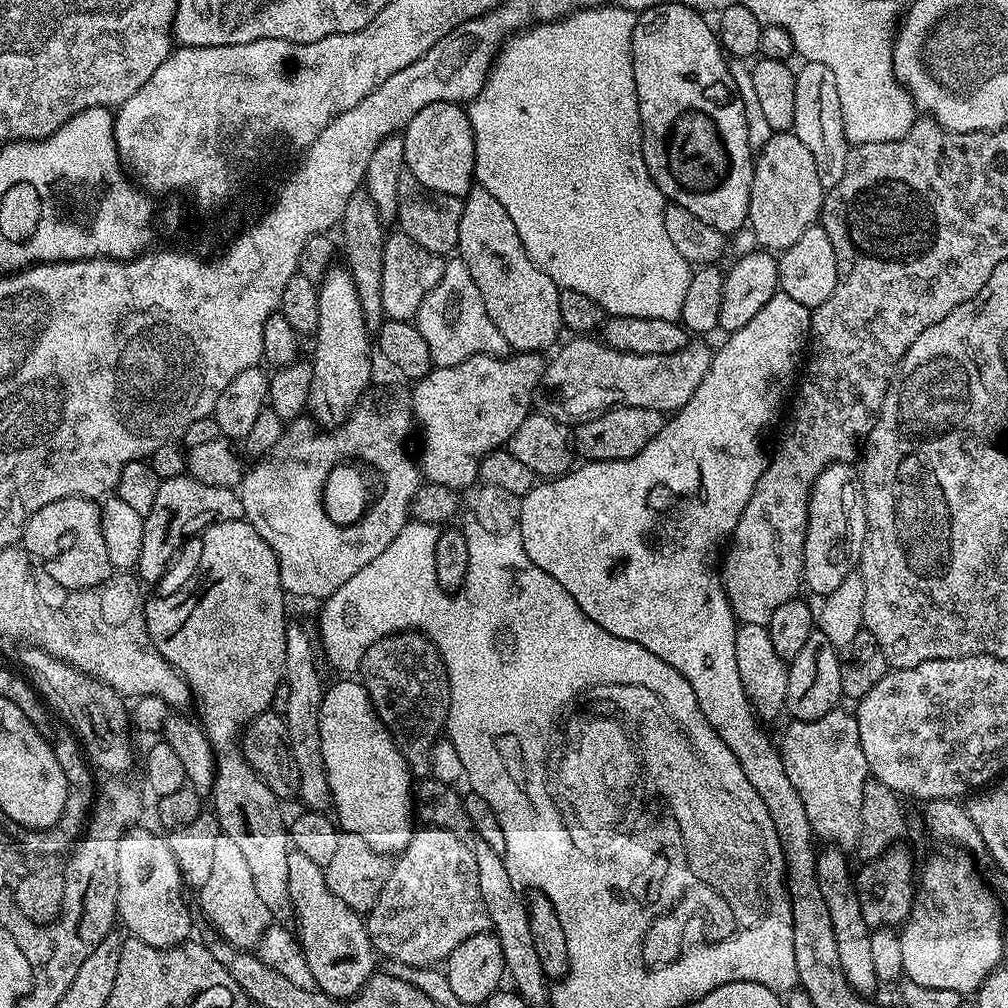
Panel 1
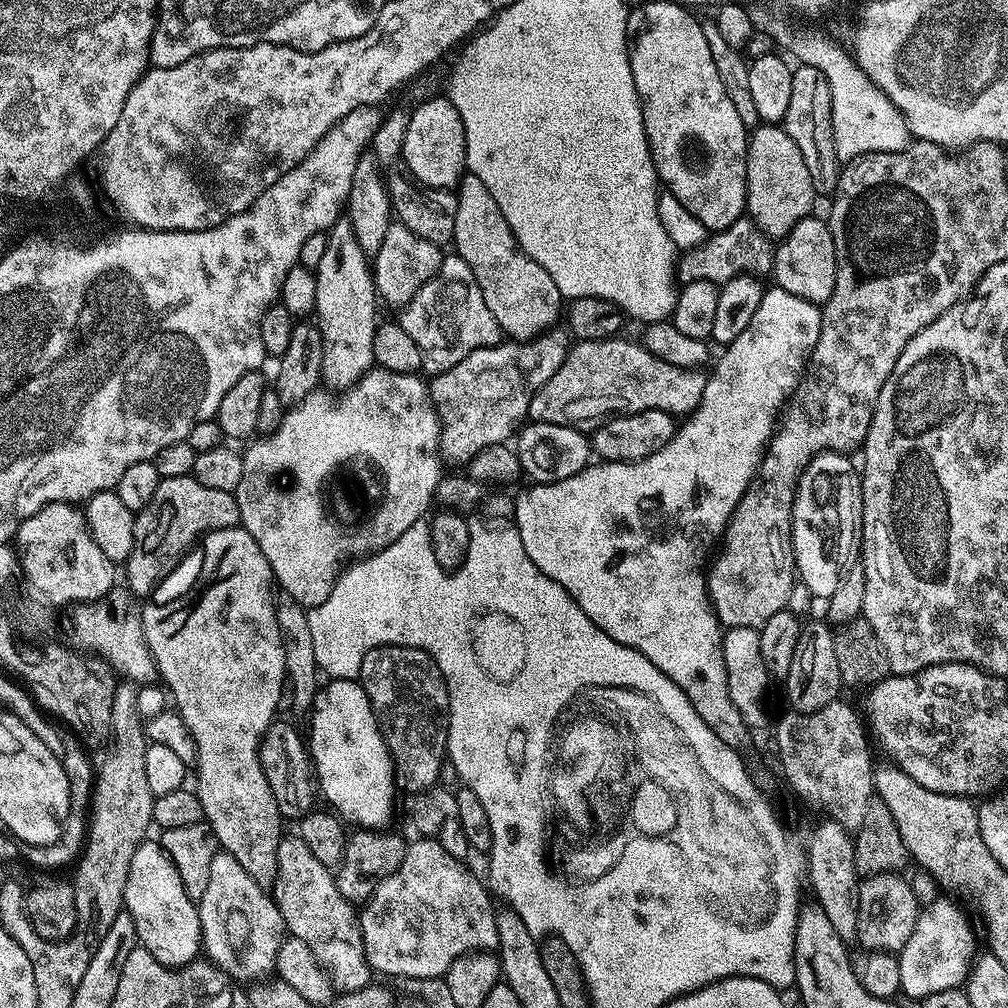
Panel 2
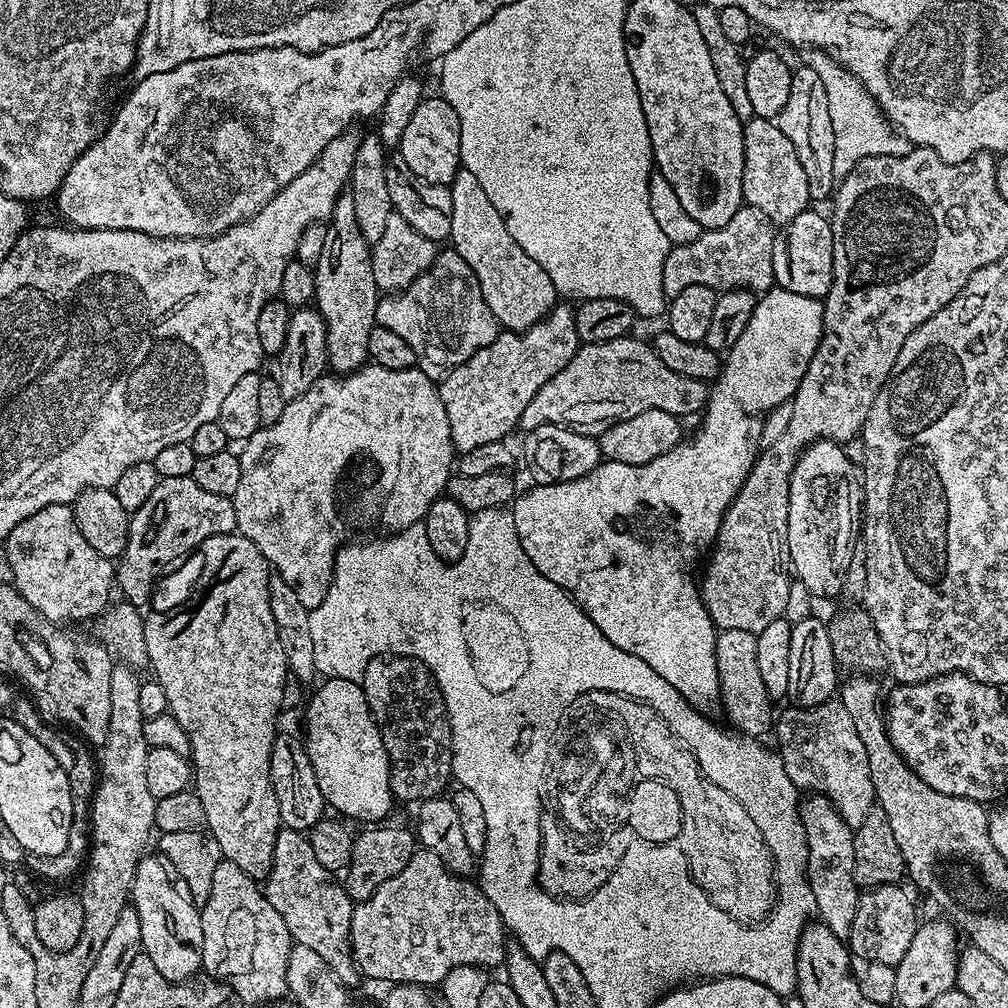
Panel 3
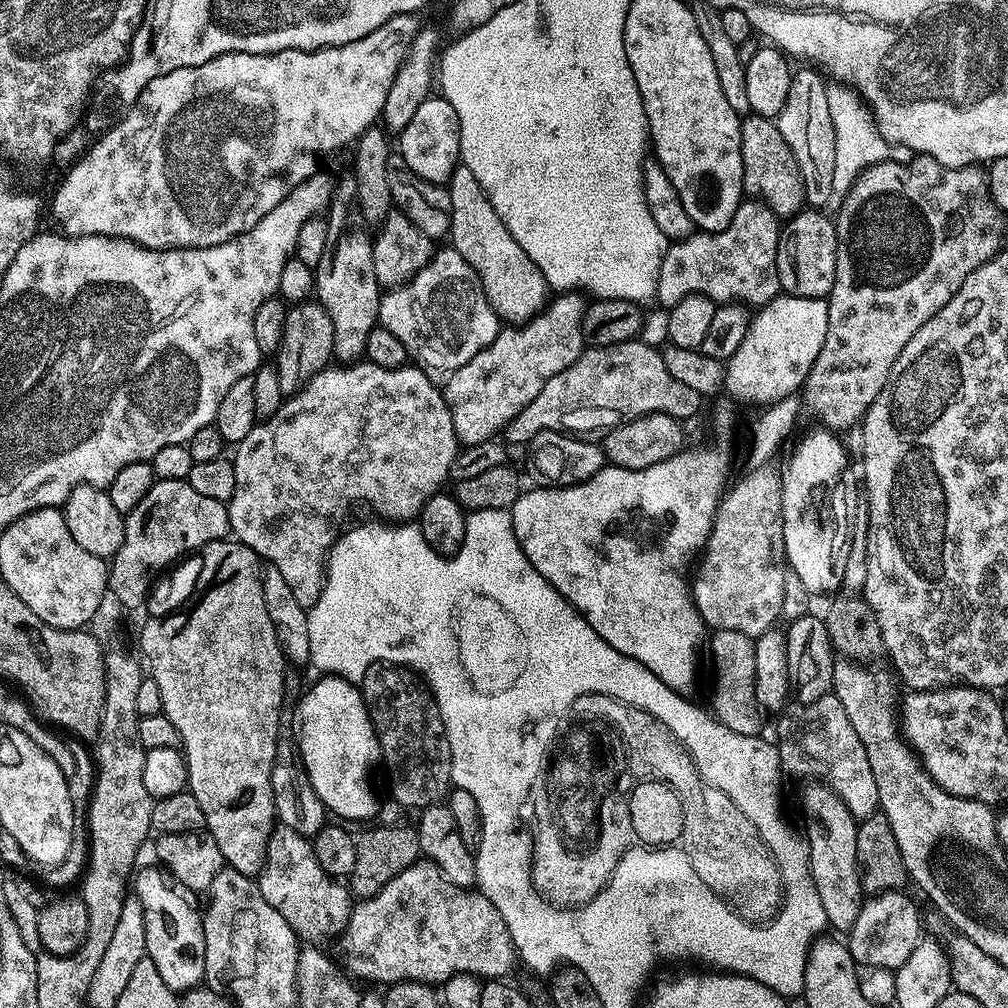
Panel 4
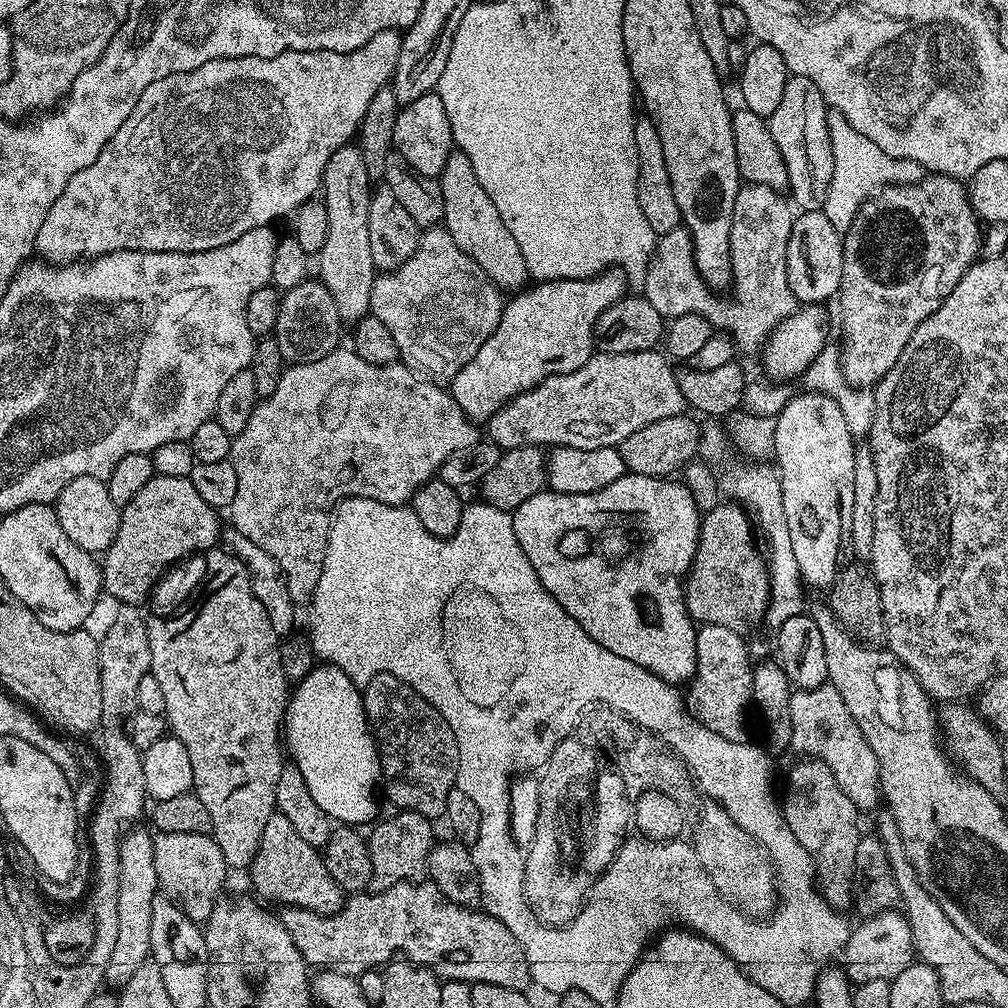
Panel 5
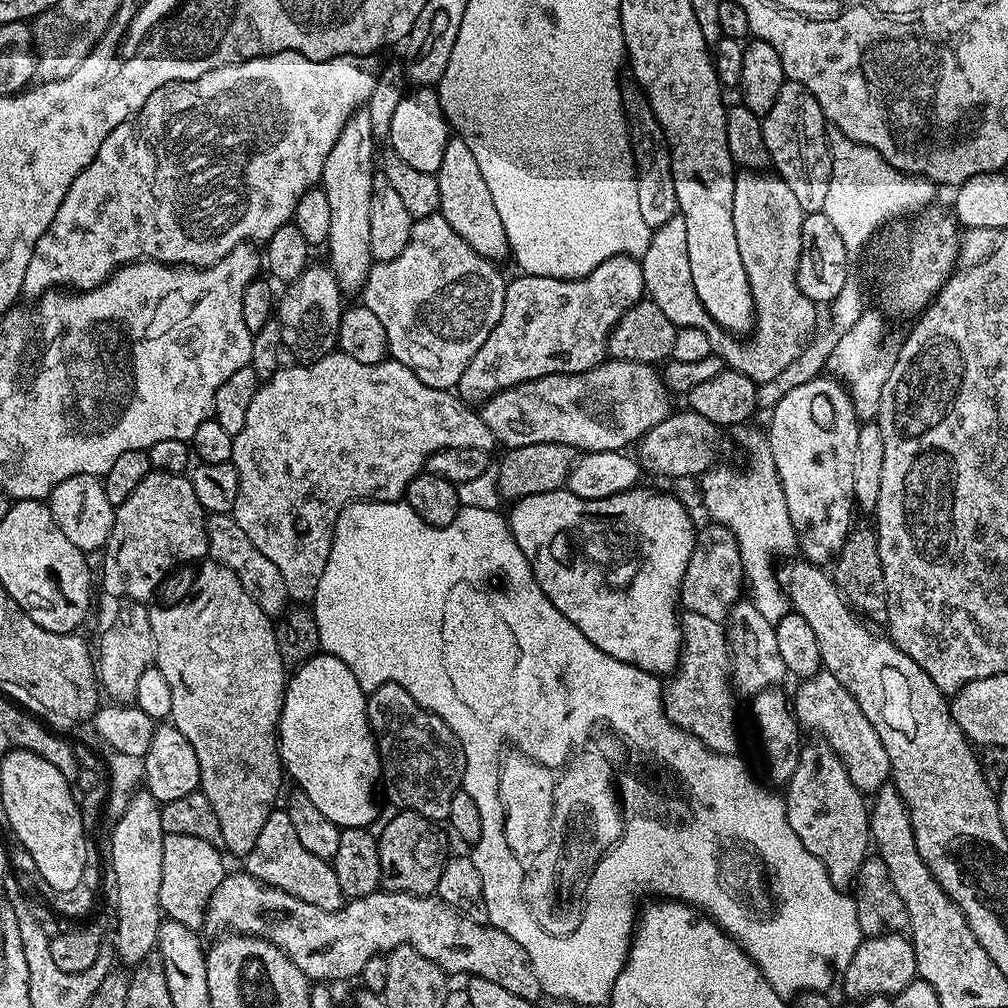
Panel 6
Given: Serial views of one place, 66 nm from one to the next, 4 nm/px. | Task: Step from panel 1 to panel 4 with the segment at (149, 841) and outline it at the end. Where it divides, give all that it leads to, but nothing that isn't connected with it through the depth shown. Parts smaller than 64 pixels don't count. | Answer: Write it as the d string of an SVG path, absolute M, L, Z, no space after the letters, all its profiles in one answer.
M141 867L134 878L134 894L142 902L146 918L146 954L158 969L158 975L170 990L187 994L201 987L206 966L204 921L199 911L192 909L189 897L178 887L163 867Z

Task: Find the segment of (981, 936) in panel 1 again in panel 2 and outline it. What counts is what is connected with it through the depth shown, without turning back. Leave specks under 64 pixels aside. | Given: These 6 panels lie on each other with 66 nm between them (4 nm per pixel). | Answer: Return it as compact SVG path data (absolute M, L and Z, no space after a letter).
M936 900L932 905L925 907L920 913L918 922L914 926L914 934L910 934L910 942L898 953L900 957L900 969L902 970L902 982L900 992L903 995L923 998L934 994L938 990L950 990L959 988L968 979L968 973L977 959L976 940L972 937L972 924L968 916L956 904L948 900Z

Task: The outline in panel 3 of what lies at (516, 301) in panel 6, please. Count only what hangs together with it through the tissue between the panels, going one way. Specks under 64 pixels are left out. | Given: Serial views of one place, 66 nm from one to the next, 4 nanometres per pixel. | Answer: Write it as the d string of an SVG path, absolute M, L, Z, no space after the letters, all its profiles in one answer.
M557 303L547 318L538 321L525 332L501 331L496 340L490 342L490 346L478 350L478 354L456 365L445 375L448 377L444 381L439 381L438 391L446 410L446 418L450 420L450 438L457 453L463 454L484 443L498 443L508 438L512 427L515 429L519 425L522 410L530 406L534 394L538 394L538 390L542 390L542 386L546 386L546 382L554 378L554 374L558 374L558 370L562 370L570 358L574 358L581 345L576 329L576 313L564 304L567 303Z

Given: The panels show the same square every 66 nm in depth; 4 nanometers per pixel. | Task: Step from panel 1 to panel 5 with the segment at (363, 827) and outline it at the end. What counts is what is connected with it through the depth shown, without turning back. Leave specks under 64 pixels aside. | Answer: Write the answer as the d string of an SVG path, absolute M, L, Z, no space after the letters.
M317 663L310 670L310 674L306 674L306 678L302 678L291 689L288 698L288 711L284 714L284 723L282 725L282 740L286 745L286 752L290 755L291 763L295 764L296 769L302 774L302 779L306 782L314 802L318 802L318 806L322 806L322 810L326 810L326 814L331 816L333 821L339 822L344 826L364 826L360 824L371 825L377 819L376 816L376 792L378 796L378 785L381 783L380 775L380 752L376 748L376 737L372 734L372 729L364 715L364 698L361 689L357 688L356 683L349 678L345 672L338 670L336 664Z

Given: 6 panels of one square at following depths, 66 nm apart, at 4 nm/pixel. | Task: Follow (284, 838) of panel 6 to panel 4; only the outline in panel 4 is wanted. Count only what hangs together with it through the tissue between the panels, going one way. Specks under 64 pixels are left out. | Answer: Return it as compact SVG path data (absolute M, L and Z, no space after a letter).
M277 823L270 834L270 842L266 846L264 869L258 877L260 893L297 934L304 932L312 936L330 936L343 931L354 907L353 897L349 889L344 888L337 877L326 874L322 866L318 866L318 858L312 849L312 840L298 834L298 830L290 830L290 826Z

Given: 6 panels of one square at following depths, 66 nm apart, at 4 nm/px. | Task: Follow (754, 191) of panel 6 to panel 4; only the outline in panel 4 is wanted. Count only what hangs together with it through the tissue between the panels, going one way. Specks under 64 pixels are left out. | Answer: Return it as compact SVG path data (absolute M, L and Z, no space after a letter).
M757 198L741 200L738 210L726 230L709 236L693 234L669 243L662 258L662 266L658 270L655 299L661 300L665 309L674 307L687 296L708 296L720 306L731 305L733 302L740 306L747 306L746 304L768 305L782 292L776 265L781 227L781 217L777 216L764 200Z

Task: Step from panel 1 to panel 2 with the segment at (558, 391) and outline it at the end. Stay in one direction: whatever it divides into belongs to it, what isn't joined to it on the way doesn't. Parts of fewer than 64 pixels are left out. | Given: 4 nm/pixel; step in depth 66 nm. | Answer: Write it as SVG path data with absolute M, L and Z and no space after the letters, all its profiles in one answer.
M620 339L582 340L573 343L562 366L558 366L554 378L547 380L534 394L528 407L527 419L541 424L571 425L573 422L580 422L576 420L599 421L609 414L627 414L642 410L662 410L669 412L674 418L684 418L695 410L698 402L702 402L702 394L706 390L709 377L707 371L670 366L670 362L662 362L662 358L650 354L643 343L631 344L628 340Z

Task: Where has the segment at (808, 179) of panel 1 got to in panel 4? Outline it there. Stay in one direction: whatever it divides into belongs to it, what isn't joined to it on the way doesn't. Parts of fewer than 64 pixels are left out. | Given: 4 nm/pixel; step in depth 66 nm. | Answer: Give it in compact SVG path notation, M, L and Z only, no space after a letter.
M748 114L740 121L742 134L742 170L744 191L749 197L768 203L777 216L791 218L805 207L804 187L798 170L798 162L782 138L779 123L766 116Z

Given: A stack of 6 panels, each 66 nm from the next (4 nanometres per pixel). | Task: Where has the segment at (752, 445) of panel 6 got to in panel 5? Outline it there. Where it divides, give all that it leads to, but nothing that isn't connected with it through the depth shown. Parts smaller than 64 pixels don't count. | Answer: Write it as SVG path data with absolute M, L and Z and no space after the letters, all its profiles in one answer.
M706 418L700 423L700 434L699 434L699 450L697 455L701 458L702 462L710 462L706 468L709 477L712 480L720 480L722 488L733 494L733 501L745 504L745 507L751 512L754 517L755 523L759 528L759 531L763 534L766 533L768 540L769 552L766 552L768 557L769 565L769 580L771 582L771 597L768 600L767 614L765 616L765 625L769 625L772 630L780 628L783 622L786 622L789 618L798 617L805 613L806 608L804 604L806 602L804 598L804 591L806 591L803 583L803 577L798 570L798 562L795 561L794 546L791 545L789 520L786 518L785 506L782 503L782 492L779 473L775 470L773 465L766 462L751 462L744 459L735 449L730 442L724 425L721 421Z

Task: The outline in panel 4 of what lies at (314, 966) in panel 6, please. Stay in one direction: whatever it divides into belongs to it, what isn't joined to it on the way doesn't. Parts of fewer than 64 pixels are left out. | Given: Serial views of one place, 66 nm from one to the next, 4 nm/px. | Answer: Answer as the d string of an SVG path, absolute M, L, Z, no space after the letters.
M423 858L402 870L402 874L390 878L378 894L361 899L353 907L348 925L339 933L338 939L339 963L357 981L368 980L364 982L376 986L391 986L401 980L417 980L420 984L440 986L445 980L454 978L454 974L470 974L496 982L507 977L504 975L518 964L516 947L510 938L510 930L506 930L506 922L502 922L502 914L494 910L492 903L479 890L458 888L446 882L438 866Z

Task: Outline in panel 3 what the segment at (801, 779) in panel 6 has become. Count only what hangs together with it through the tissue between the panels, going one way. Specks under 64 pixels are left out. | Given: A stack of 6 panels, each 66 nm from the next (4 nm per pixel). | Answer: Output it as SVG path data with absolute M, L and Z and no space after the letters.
M812 794L807 797L808 801L800 808L800 820L802 825L802 831L804 837L808 839L808 891L814 894L816 899L816 912L818 913L819 919L828 927L830 930L834 930L836 935L841 938L847 938L852 933L852 927L854 926L854 914L858 914L858 906L860 905L860 894L862 891L861 885L856 883L854 878L854 838L852 837L853 829L849 824L846 823L840 816L840 812L833 806L832 801L827 796L819 794Z

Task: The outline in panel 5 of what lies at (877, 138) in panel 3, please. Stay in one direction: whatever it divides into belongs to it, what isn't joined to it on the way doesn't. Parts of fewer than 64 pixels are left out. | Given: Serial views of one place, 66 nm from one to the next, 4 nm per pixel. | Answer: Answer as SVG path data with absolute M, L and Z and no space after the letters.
M835 110L828 113L828 133L830 146L834 154L834 174L830 182L830 190L826 190L826 202L822 211L841 234L848 231L860 208L867 200L872 199L882 188L894 184L916 184L924 179L926 170L913 160L895 160L886 154L886 150L878 150L866 134L858 134L842 113Z

